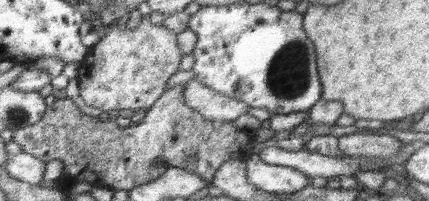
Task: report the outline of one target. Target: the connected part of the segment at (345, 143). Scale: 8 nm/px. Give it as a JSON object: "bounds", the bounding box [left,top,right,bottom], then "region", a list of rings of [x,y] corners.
{"bounds":[338,132,403,158],"region":[[[361,132],[338,137],[338,147],[349,156],[391,158],[401,150],[403,143],[388,134],[362,134]]]}

